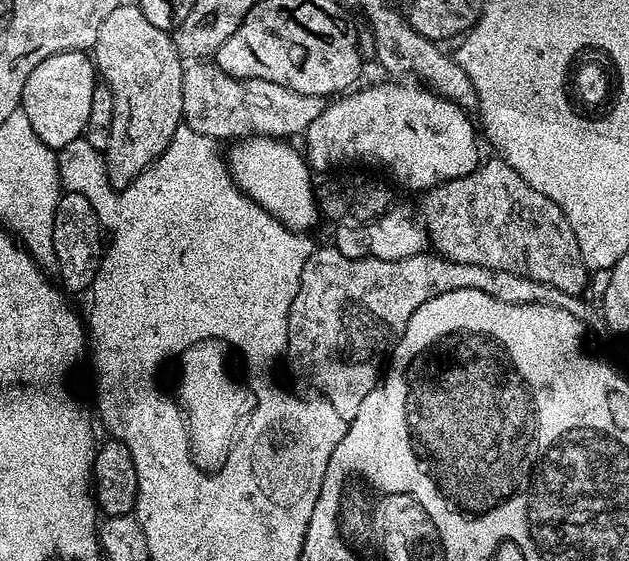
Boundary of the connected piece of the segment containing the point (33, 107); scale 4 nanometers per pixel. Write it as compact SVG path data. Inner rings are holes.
M78 49L44 53L23 82L21 113L37 137L53 148L71 141L80 133L85 103L97 83L97 71L92 59L86 53L79 53Z

